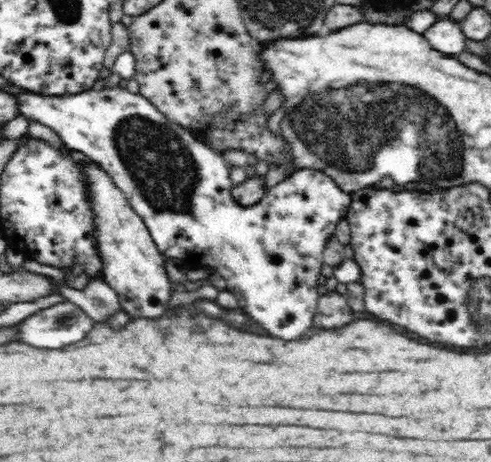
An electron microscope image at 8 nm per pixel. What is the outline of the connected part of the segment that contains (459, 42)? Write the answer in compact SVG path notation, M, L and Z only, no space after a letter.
M441 18L423 32L432 48L445 55L459 55L465 51L466 35L458 22L451 18Z

